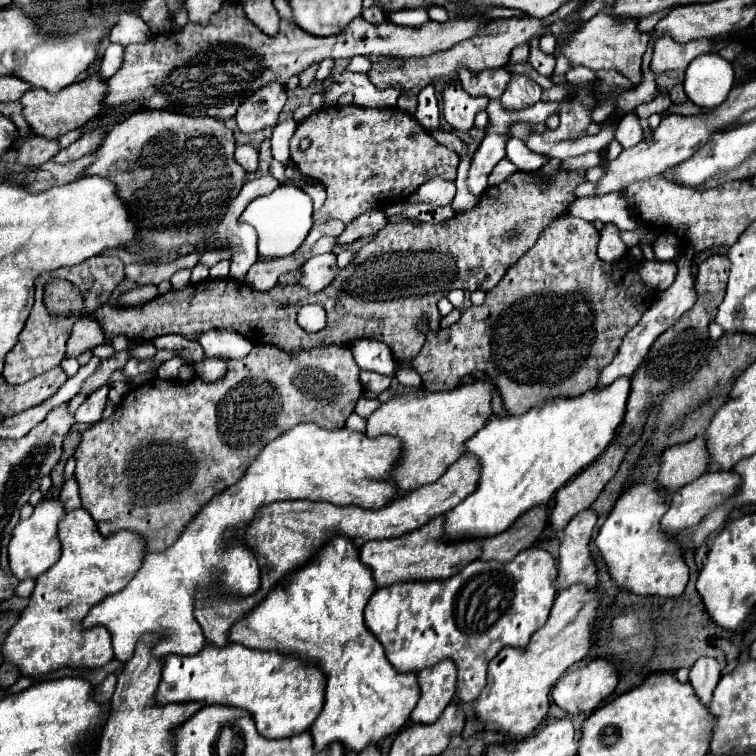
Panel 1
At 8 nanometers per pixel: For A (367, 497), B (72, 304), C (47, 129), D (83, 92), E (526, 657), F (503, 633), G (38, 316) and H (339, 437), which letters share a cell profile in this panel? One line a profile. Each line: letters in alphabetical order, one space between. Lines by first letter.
A H
B
C D
E
F
G

